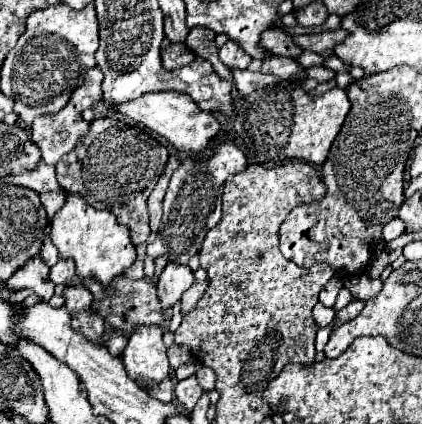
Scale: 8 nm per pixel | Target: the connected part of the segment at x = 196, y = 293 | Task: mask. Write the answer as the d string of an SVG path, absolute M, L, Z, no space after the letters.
M203 281L203 283L193 283L185 293L183 293L183 297L181 297L181 315L185 315L185 313L189 313L195 305L197 305L197 301L203 297L203 289L207 287L207 281Z

